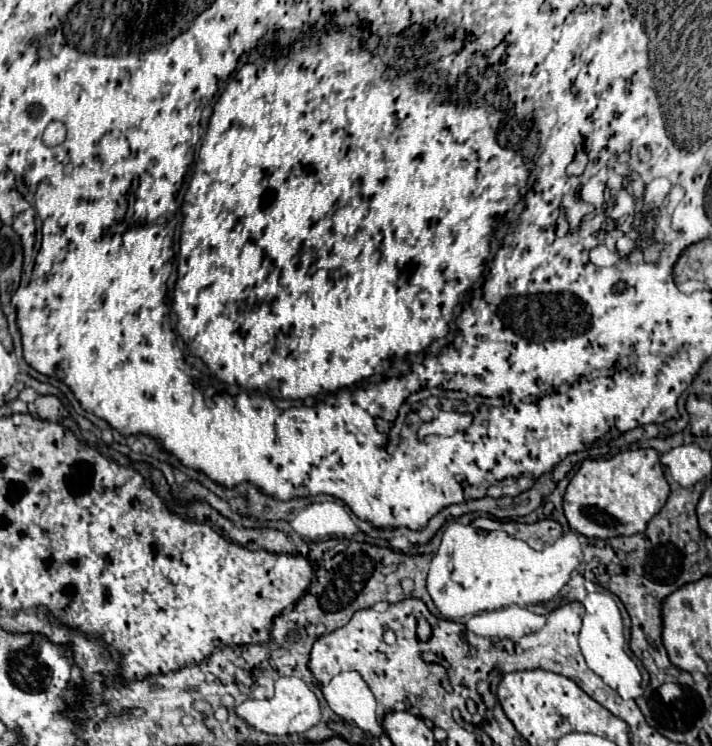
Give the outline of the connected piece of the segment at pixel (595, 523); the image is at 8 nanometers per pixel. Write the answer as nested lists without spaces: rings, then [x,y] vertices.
[[[633,449],[633,451],[621,451],[609,459],[583,461],[579,471],[573,475],[573,479],[567,485],[567,491],[563,497],[563,511],[573,531],[585,537],[609,539],[617,535],[635,535],[645,531],[649,519],[659,513],[667,497],[669,497],[669,485],[663,473],[663,465],[659,461],[659,453],[655,449]]]

